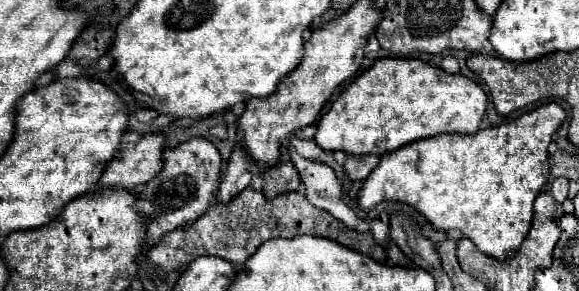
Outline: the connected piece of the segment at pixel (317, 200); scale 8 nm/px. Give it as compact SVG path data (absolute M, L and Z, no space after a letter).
M289 147L289 155L291 155L293 165L295 165L297 171L299 171L301 183L303 183L303 187L305 187L305 197L307 197L315 207L329 211L333 217L337 217L339 221L343 221L343 223L345 223L347 227L351 227L351 229L371 231L373 237L375 237L375 241L377 241L379 245L387 247L387 237L389 237L389 219L387 219L387 215L379 215L379 217L373 219L373 221L357 219L357 215L343 203L343 199L341 199L341 195L343 195L343 185L341 185L341 181L337 181L337 175L335 175L335 171L333 171L329 165L317 163L317 161L309 161L309 159L297 155L297 151L295 151L293 147Z

